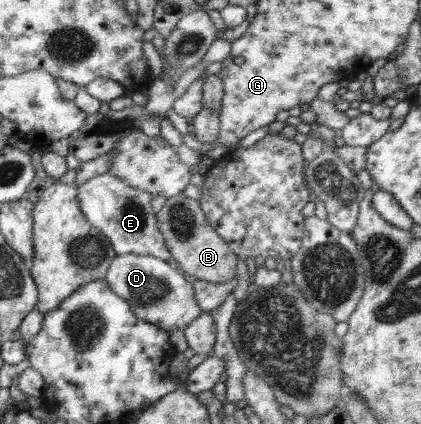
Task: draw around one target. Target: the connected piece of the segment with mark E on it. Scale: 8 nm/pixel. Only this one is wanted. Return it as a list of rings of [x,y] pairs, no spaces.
[[[108,172],[79,184],[77,192],[81,211],[87,221],[109,238],[117,255],[138,254],[164,261],[171,260],[171,251],[157,227],[156,214],[152,211],[152,199],[148,192],[130,188],[123,183],[123,180]]]

